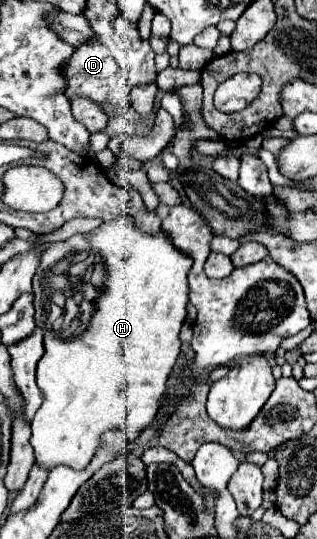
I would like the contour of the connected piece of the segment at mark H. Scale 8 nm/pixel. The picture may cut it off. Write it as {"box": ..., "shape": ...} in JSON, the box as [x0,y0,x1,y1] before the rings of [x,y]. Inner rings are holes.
{"box":[31,215,191,471],"shape":[[[125,215],[119,219],[113,219],[111,223],[99,225],[95,231],[85,235],[73,235],[67,241],[61,243],[41,243],[41,261],[37,267],[37,273],[32,279],[32,292],[34,294],[33,305],[35,308],[35,321],[39,327],[43,327],[45,335],[45,347],[47,353],[37,365],[37,387],[43,393],[43,403],[37,409],[31,429],[31,447],[35,449],[35,465],[43,469],[53,469],[57,465],[67,465],[75,471],[85,469],[91,459],[95,457],[99,445],[103,445],[103,433],[117,429],[125,433],[127,443],[133,443],[139,433],[155,419],[155,413],[161,403],[161,395],[165,393],[165,385],[169,379],[169,373],[179,357],[181,341],[179,331],[183,325],[183,319],[187,315],[187,271],[191,269],[191,259],[187,255],[173,249],[173,243],[167,239],[167,235],[161,231],[159,235],[149,235],[151,243],[159,247],[147,247],[147,235],[141,235],[141,231],[135,231],[135,223],[127,219]],[[95,250],[105,265],[105,281],[103,289],[93,301],[93,313],[89,319],[89,327],[73,335],[71,339],[63,341],[57,337],[57,333],[47,327],[45,319],[45,293],[41,287],[41,279],[44,279],[47,269],[52,268],[59,259],[63,259],[69,253],[75,251]]]}

